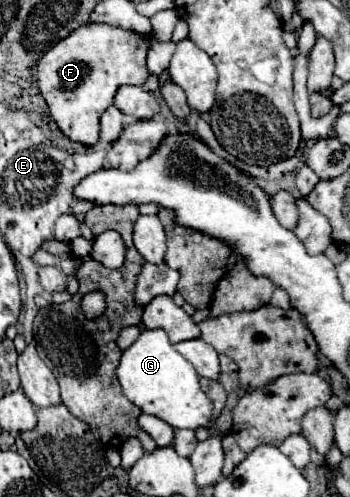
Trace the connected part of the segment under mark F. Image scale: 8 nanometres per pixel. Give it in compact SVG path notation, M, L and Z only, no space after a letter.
M86 23L54 45L38 61L38 87L58 129L76 143L96 145L100 115L112 105L120 85L144 85L148 37L110 25Z

